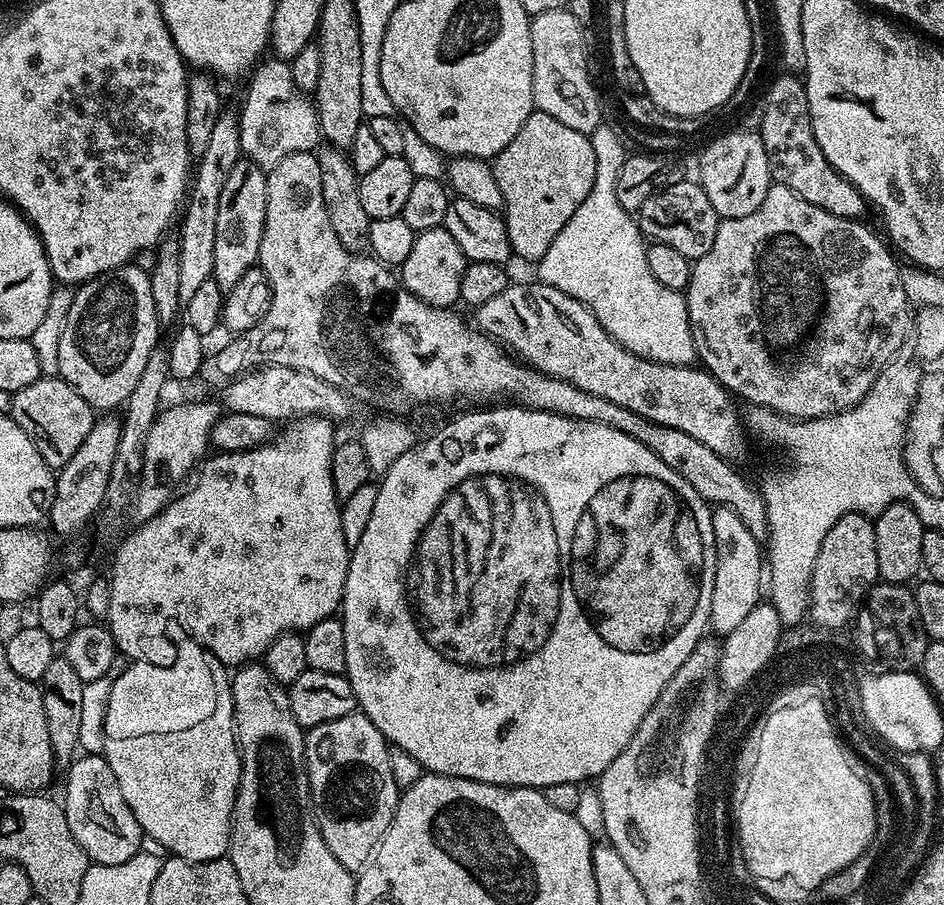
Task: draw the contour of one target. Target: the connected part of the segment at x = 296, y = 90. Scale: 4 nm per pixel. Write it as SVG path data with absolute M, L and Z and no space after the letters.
M279 58L271 59L256 64L248 80L252 81L248 84L244 105L238 111L240 151L265 170L278 166L278 162L290 154L312 152L322 140L316 105L296 84L291 63Z

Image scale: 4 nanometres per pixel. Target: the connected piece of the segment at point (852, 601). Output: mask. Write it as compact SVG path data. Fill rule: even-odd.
M851 512L838 518L838 522L830 526L826 538L822 538L822 546L814 562L811 590L816 598L816 616L825 624L840 624L848 612L861 607L872 585L879 580L875 523L861 512Z

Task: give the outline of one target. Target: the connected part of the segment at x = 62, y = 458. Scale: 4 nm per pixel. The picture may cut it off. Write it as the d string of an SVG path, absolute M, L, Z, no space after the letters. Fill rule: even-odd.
M41 378L11 393L10 415L12 421L32 439L38 454L42 454L53 470L64 468L66 462L74 458L78 446L86 442L86 434L90 434L94 423L94 409L88 405L86 398L59 378Z

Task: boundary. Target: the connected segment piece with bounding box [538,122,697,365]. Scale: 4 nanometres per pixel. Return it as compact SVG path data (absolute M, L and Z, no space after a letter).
M602 122L590 133L594 146L594 186L590 186L590 194L586 194L586 202L574 210L574 218L558 230L558 238L550 242L550 250L538 262L540 268L539 283L549 284L566 294L570 294L578 302L582 302L596 315L596 320L621 346L647 360L657 360L663 364L691 365L697 359L694 338L688 321L688 302L684 292L675 292L650 274L650 266L646 266L646 237L640 231L640 225L633 213L625 210L618 202L616 179L618 170L622 170L622 162L626 155L612 127Z

